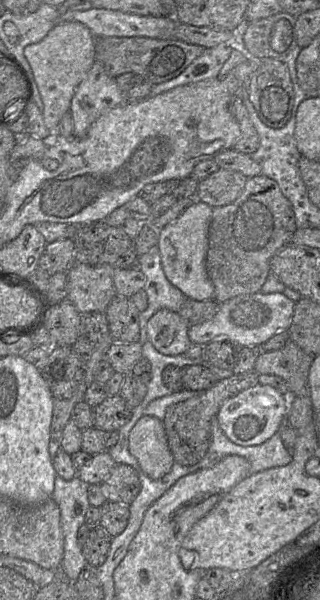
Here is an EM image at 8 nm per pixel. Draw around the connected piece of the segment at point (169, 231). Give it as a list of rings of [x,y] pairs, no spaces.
[[[196,201],[186,208],[177,219],[159,231],[157,247],[161,265],[170,283],[187,299],[196,301],[214,300],[214,286],[207,274],[206,255],[208,235],[213,208],[202,201]]]

